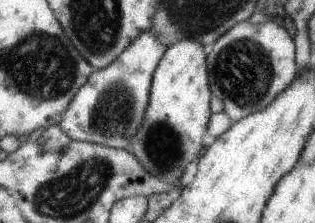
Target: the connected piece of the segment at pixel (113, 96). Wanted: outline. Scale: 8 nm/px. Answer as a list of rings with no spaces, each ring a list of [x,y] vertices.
[[[145,31],[130,42],[108,66],[95,69],[66,106],[62,120],[58,122],[62,132],[66,132],[71,140],[127,149],[130,138],[142,122],[151,79],[164,50],[164,44]]]

